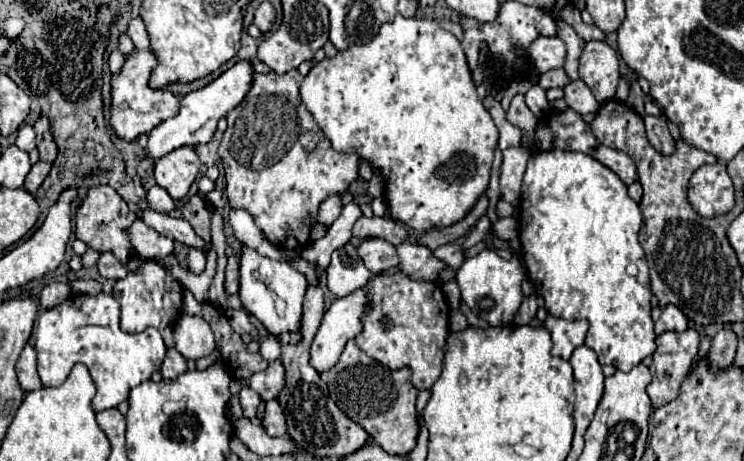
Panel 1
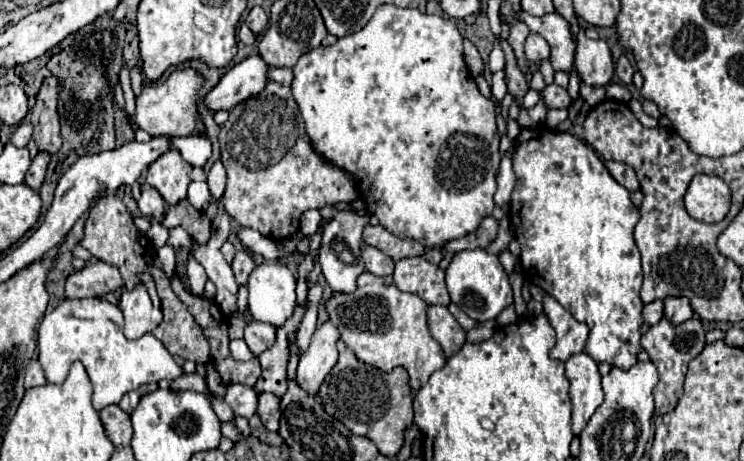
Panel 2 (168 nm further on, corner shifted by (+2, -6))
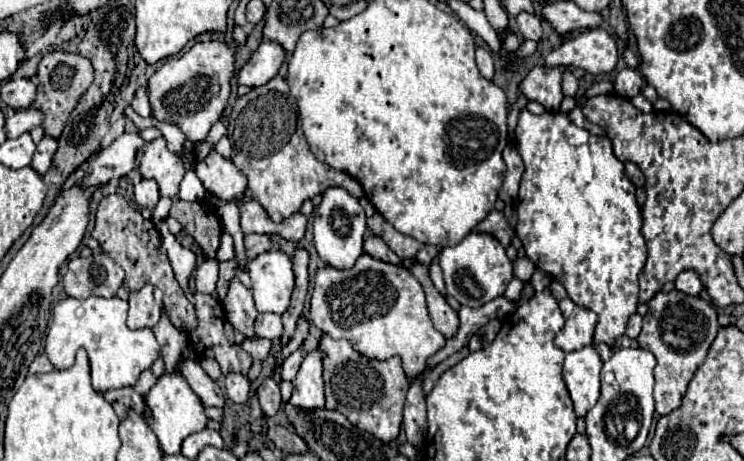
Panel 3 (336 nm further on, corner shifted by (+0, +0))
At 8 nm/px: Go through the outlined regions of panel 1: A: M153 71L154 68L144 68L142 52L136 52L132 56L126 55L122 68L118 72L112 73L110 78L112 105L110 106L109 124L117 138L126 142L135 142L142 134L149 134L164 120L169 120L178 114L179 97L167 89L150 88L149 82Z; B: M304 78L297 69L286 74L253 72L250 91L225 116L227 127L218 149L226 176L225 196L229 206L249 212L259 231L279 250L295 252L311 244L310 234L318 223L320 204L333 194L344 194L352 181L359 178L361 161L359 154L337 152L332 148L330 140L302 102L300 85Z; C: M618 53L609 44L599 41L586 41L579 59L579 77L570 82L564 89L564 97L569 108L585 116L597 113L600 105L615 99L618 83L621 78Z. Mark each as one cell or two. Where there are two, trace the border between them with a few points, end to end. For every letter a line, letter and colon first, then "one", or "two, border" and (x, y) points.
A: one
B: one
C: two, border (578, 77), (590, 91), (601, 104)

